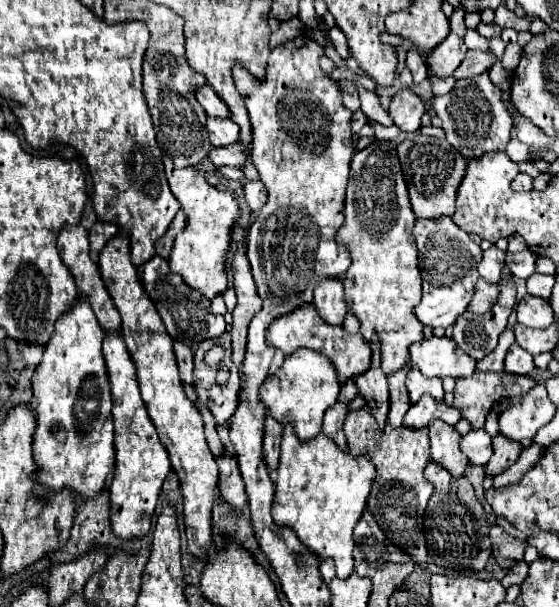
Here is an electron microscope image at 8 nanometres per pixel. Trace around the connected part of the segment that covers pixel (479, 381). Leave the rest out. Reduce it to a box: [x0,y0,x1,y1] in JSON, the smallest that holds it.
[452,371,536,429]

